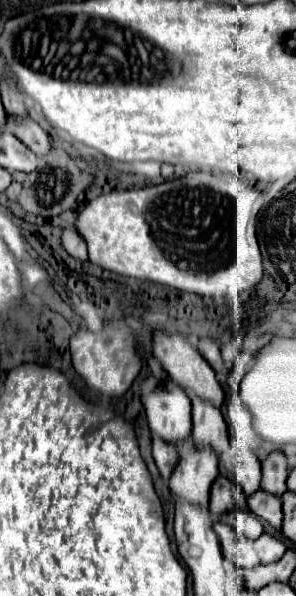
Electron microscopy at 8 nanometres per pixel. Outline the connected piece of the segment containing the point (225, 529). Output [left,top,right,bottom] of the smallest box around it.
[211,520,259,568]

